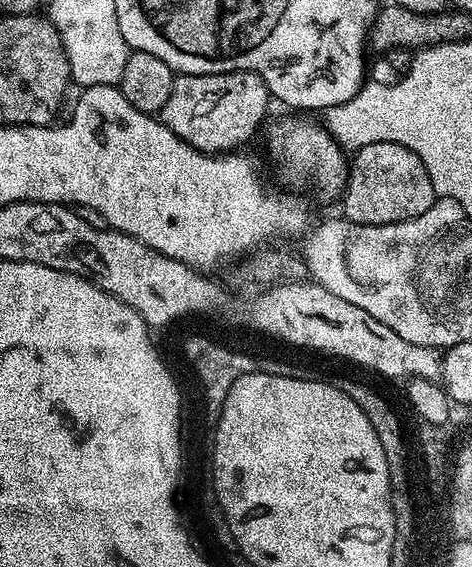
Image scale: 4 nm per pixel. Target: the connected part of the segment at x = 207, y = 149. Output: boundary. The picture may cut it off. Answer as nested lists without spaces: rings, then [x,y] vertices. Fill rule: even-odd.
[[[233,70],[227,74],[178,74],[172,96],[160,111],[160,120],[176,137],[203,154],[225,154],[242,145],[267,121],[266,109],[272,105],[266,81],[252,70]]]

